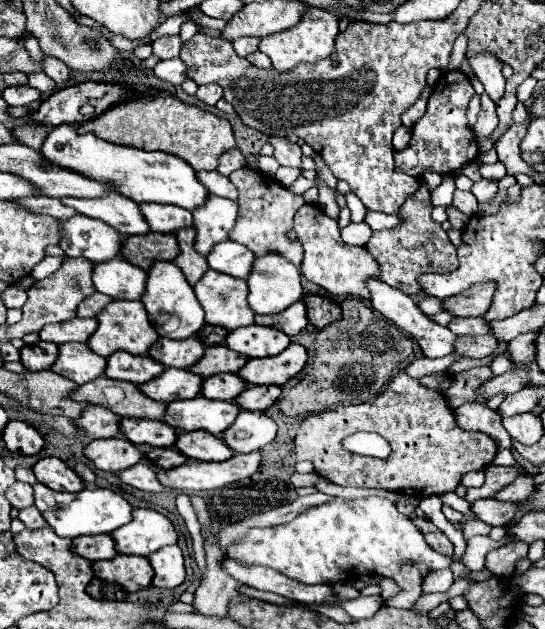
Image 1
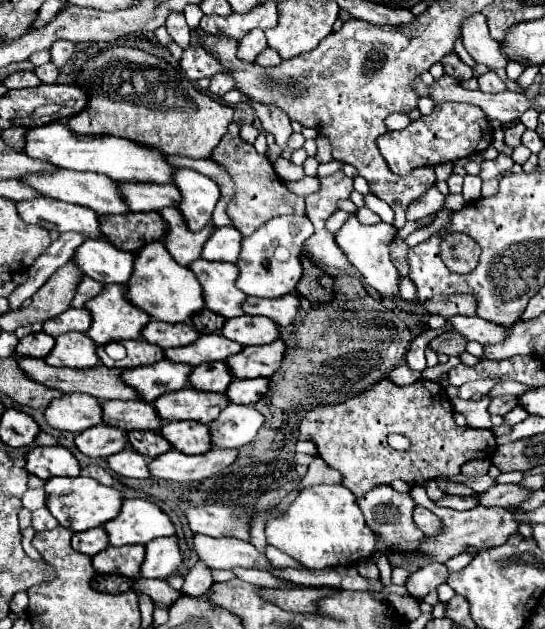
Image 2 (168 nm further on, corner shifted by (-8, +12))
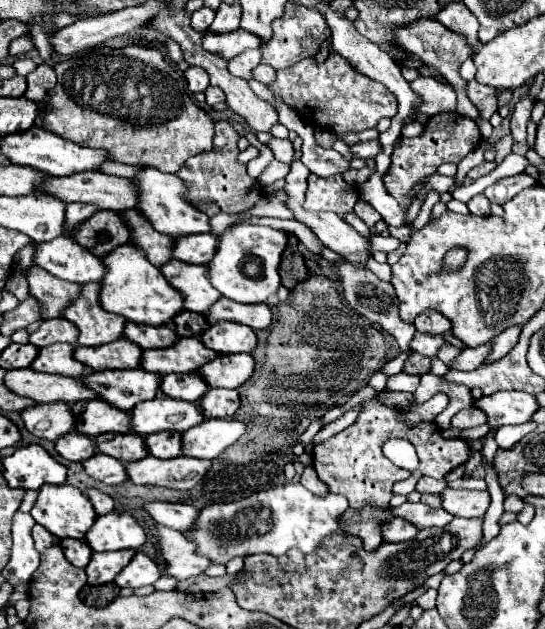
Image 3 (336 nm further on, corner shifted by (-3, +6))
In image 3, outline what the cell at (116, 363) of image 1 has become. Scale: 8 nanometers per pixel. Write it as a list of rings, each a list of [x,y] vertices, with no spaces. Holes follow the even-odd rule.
[[[118,338],[116,342],[108,342],[94,348],[76,346],[74,358],[92,370],[124,370],[140,366],[140,346],[126,338]]]

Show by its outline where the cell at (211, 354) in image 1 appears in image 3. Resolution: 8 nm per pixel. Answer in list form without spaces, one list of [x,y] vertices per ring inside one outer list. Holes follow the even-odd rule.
[[[178,338],[170,348],[142,350],[140,366],[146,372],[170,374],[170,372],[194,372],[218,354],[200,344],[198,338]]]

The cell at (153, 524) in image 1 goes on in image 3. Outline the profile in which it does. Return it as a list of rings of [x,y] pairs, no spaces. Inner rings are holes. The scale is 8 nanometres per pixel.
[[[106,514],[96,518],[92,528],[84,534],[84,540],[94,552],[136,550],[146,542],[146,534],[130,514]]]

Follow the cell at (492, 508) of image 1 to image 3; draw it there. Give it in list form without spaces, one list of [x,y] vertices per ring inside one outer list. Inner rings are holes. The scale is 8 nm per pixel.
[[[404,502],[398,508],[390,508],[390,512],[396,518],[404,518],[412,526],[416,526],[418,530],[426,530],[426,528],[432,528],[432,526],[442,528],[442,526],[446,526],[454,518],[446,510],[442,510],[442,508],[436,508],[434,510],[434,508],[430,508],[430,506],[422,504],[422,502],[418,502],[418,504]]]

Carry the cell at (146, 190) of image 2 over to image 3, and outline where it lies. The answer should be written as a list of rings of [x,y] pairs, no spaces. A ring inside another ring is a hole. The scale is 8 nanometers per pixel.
[[[80,172],[80,174],[70,174],[70,176],[60,176],[60,178],[46,178],[40,184],[40,190],[52,198],[62,200],[64,204],[72,204],[72,202],[90,202],[96,204],[100,210],[126,210],[126,208],[134,208],[136,206],[136,190],[132,186],[132,182],[128,178],[116,178],[116,176],[106,176],[106,174],[98,174],[98,172]]]

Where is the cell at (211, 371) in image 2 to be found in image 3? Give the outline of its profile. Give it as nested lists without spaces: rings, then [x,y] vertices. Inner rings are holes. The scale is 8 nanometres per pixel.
[[[164,374],[160,378],[160,392],[168,398],[178,398],[186,402],[198,402],[206,392],[206,382],[194,374]]]

